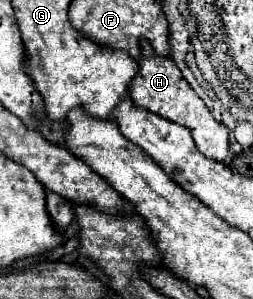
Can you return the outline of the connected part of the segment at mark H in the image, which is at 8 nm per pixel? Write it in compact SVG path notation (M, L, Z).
M142 40L140 48L142 48L142 56L138 60L138 74L136 74L136 78L132 78L132 82L128 86L128 94L134 100L134 104L150 110L162 118L168 118L176 124L186 126L192 132L192 138L194 138L198 150L204 156L222 162L228 154L228 128L212 118L208 106L196 96L196 92L184 80L182 72L178 70L178 66L174 64L172 58L158 56L152 50L148 40Z

